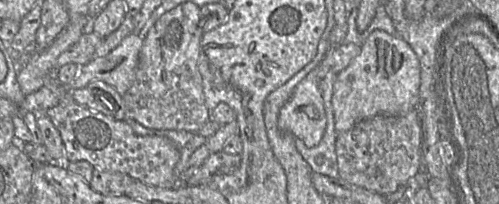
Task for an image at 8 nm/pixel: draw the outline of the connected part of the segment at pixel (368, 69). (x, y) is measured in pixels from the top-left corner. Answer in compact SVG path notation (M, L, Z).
M375 30L363 43L360 53L336 76L332 104L337 134L376 115L403 116L416 109L418 113L420 84L420 63L411 46L398 36Z

